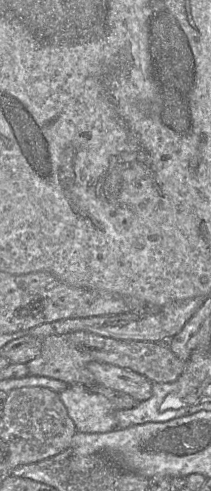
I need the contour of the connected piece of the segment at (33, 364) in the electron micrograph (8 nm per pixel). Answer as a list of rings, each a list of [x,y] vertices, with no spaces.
[[[63,334],[44,338],[40,354],[26,365],[29,375],[88,387],[98,384],[87,367],[90,361],[90,356],[71,342],[67,334]]]

